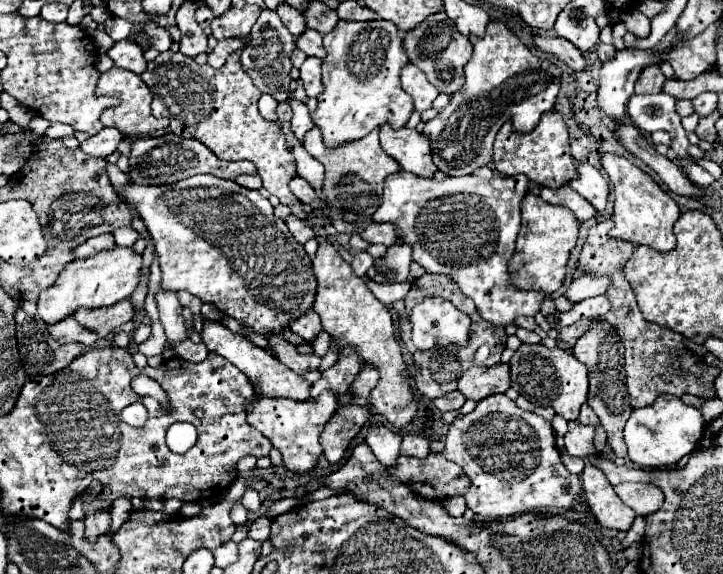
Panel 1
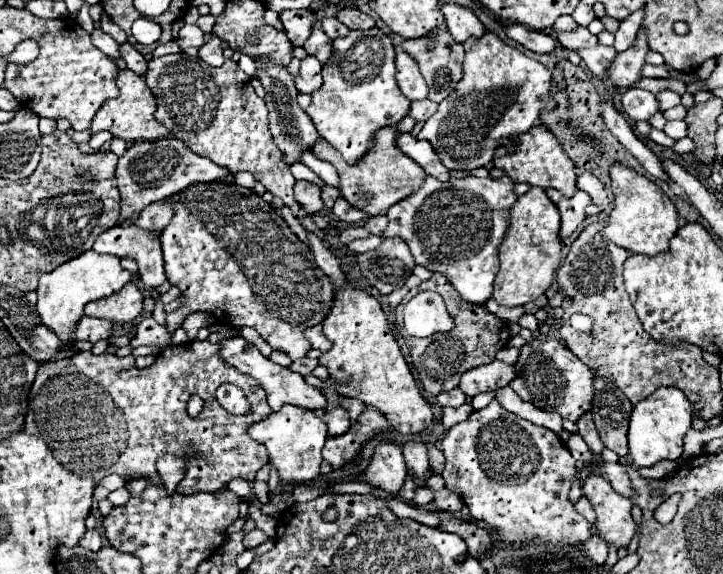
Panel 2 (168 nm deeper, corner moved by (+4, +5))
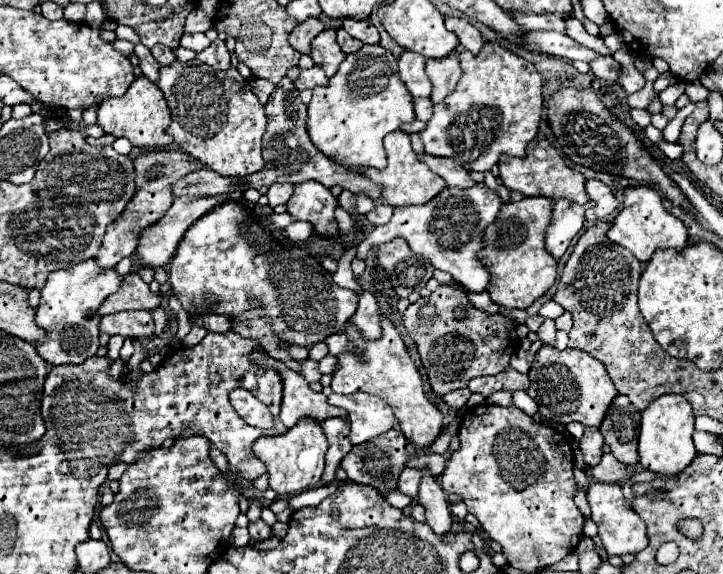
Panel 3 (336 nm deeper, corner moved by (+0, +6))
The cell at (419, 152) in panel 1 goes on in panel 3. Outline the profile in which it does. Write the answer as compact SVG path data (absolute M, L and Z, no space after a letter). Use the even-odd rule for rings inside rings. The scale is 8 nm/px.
M420 154L418 156L434 174L438 174L440 178L446 180L448 186L456 186L456 188L472 188L472 184L476 184L470 178L470 172L460 168L460 164L456 164L454 160L448 158L438 158L438 156L430 156L430 154Z

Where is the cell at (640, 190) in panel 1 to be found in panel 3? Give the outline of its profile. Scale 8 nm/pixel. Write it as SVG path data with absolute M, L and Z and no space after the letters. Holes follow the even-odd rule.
M638 186L624 192L624 210L616 216L614 224L608 230L608 238L624 248L628 248L640 262L648 262L658 248L682 250L688 244L688 234L684 224L668 214L662 206L662 200L654 188Z

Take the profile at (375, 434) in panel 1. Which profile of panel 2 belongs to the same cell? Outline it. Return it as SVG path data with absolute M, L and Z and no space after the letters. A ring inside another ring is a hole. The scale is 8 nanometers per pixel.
M380 441L374 447L374 457L370 461L370 467L366 469L366 477L362 479L388 493L396 493L400 491L404 477L406 477L406 465L402 449L392 441Z

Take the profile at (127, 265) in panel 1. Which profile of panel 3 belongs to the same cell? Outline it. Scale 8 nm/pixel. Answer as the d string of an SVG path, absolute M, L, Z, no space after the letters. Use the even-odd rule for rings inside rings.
M86 260L74 264L68 270L56 270L48 276L46 286L40 290L40 306L36 308L36 324L40 324L46 332L44 344L34 344L36 352L42 356L44 362L58 366L58 364L82 364L86 358L94 356L100 342L98 342L98 324L100 304L114 294L122 284L122 278L116 270L104 270L96 264L96 260Z

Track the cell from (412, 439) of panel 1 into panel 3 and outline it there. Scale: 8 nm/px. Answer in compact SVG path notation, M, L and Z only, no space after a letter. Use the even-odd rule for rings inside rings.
M422 470L422 474L424 474L424 478L420 482L418 502L426 508L428 526L434 530L436 536L444 538L450 532L450 528L452 528L448 494L440 488L436 478L432 478L428 470Z

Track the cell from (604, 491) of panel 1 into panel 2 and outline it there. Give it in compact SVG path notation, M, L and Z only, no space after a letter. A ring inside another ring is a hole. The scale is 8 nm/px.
M588 475L582 481L584 497L596 511L598 533L616 547L626 547L634 535L634 521L630 515L632 501L620 497L602 475Z

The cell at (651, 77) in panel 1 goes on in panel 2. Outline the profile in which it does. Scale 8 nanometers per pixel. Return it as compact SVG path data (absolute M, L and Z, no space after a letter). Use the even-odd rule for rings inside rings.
M638 29L636 43L618 53L616 61L608 69L610 83L614 87L632 87L638 79L642 79L642 67L646 63L646 53L648 53L648 39L646 39L646 29Z

